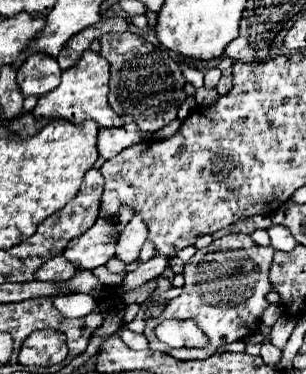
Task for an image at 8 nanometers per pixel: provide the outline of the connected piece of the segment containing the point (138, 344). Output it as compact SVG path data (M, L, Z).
M122 328L120 338L122 338L122 340L126 342L126 346L130 346L132 350L144 350L144 348L148 348L146 336L144 336L144 334L134 334L134 332L130 332L128 328Z

